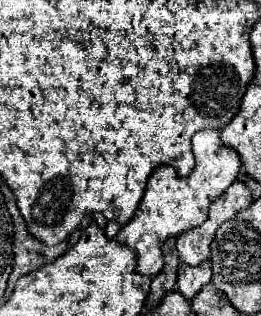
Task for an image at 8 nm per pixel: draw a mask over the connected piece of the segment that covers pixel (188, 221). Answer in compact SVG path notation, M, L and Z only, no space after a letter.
M218 130L196 132L192 136L192 152L196 166L188 178L178 178L176 170L170 166L160 166L152 172L134 218L116 234L116 240L120 244L136 252L136 272L142 276L156 276L162 270L162 244L172 236L180 236L200 226L208 218L210 204L220 198L238 176L240 160L238 156L234 156L234 152L230 152L230 148L220 142Z

